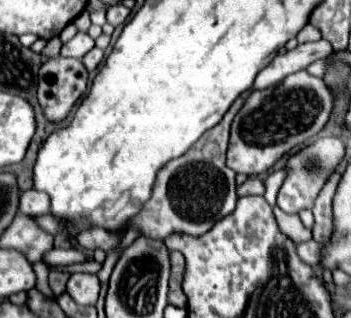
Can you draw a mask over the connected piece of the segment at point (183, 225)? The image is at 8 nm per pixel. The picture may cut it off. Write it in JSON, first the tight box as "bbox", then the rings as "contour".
{"bbox":[129,100,243,240],"contour":[[[237,100],[215,128],[207,130],[183,156],[167,162],[159,170],[147,206],[129,220],[129,226],[135,226],[141,234],[155,234],[155,240],[163,240],[173,232],[201,236],[217,220],[235,210],[235,172],[225,164],[225,150],[229,142],[229,126],[241,104],[243,100]]]}

